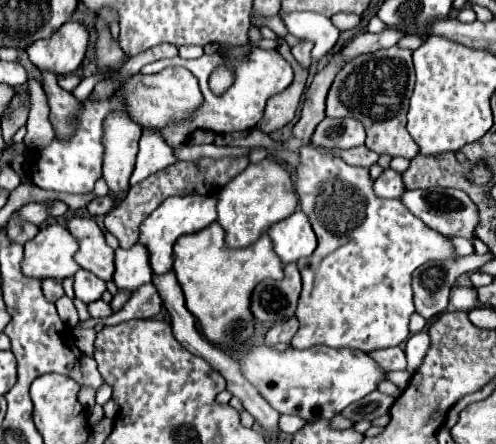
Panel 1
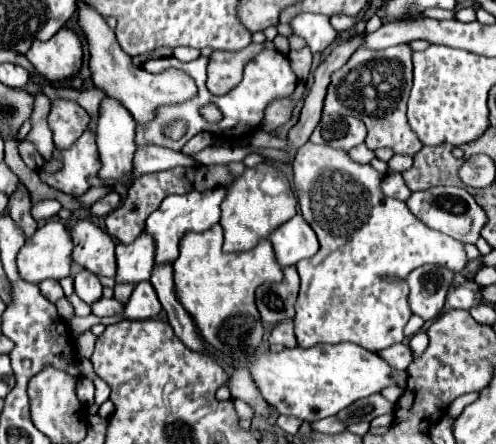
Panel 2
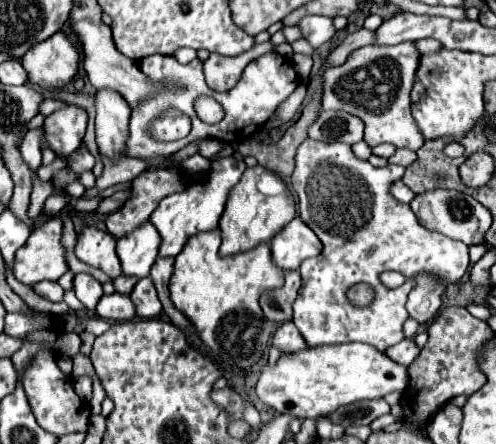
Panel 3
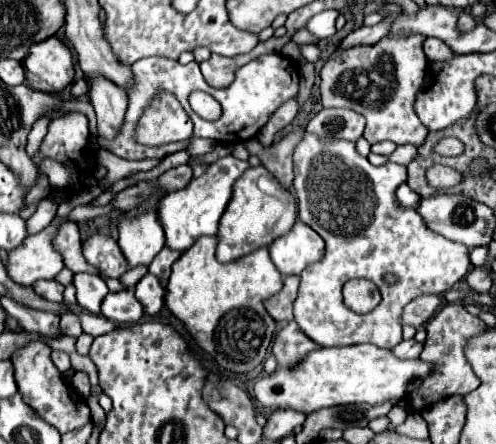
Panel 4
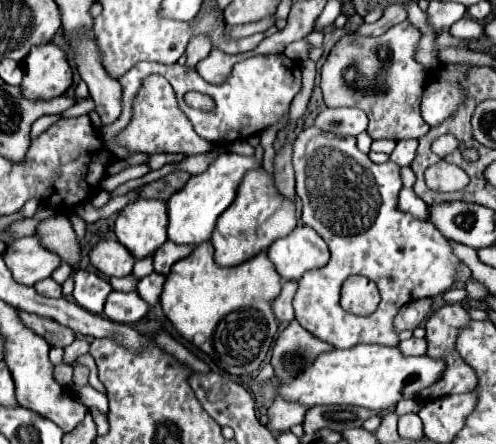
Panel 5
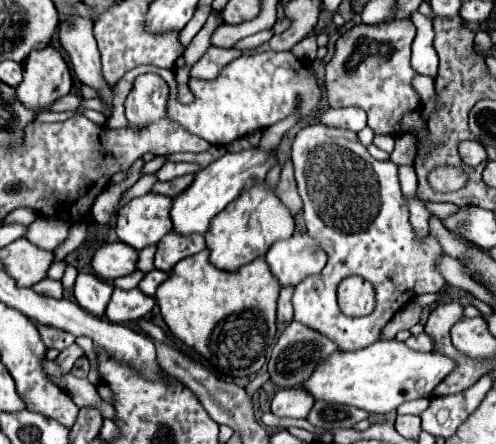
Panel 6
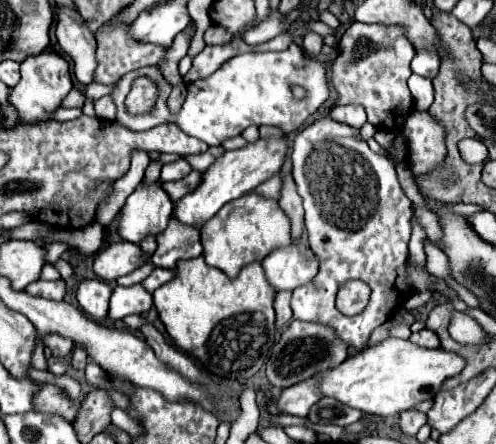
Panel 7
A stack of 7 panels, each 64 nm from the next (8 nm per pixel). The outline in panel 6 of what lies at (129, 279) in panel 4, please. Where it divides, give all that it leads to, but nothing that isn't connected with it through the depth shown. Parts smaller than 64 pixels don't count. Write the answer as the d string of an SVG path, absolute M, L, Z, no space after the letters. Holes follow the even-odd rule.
M144 248L144 252L140 252L140 256L138 256L136 270L144 272L144 274L154 270L154 252L156 252L156 248Z

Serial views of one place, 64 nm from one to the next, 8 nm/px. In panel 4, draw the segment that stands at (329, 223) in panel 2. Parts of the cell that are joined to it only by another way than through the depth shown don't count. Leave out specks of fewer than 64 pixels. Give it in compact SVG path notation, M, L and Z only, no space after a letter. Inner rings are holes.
M306 132L304 140L296 146L292 186L298 196L298 218L322 236L322 240L326 242L326 252L322 260L308 264L300 274L300 290L298 290L298 298L294 300L294 322L318 346L348 346L348 344L370 342L378 348L390 350L398 342L402 342L404 306L416 294L446 292L470 270L468 248L464 244L452 242L428 230L416 210L398 204L394 192L402 182L406 182L406 166L394 162L372 166L366 158L362 158L356 152L354 142L320 140L318 136ZM384 274L394 274L398 282L392 286L386 284ZM354 278L372 280L382 294L380 304L368 314L352 312L350 308L346 308L342 300L342 286Z

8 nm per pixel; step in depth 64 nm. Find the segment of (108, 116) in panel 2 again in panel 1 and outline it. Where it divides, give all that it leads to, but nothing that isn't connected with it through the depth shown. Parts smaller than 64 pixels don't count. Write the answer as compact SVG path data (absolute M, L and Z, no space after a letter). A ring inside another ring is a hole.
M112 114L104 124L104 170L102 178L108 184L112 196L120 196L130 188L128 178L134 170L134 158L138 154L138 140L142 126L132 122L126 114Z

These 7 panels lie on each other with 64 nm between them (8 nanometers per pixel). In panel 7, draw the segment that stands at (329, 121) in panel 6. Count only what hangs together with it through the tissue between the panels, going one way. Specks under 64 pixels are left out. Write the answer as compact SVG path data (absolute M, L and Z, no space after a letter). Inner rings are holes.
M334 106L328 114L328 118L336 120L336 122L342 122L342 124L348 124L352 128L362 128L366 124L366 112L364 108L360 106Z

